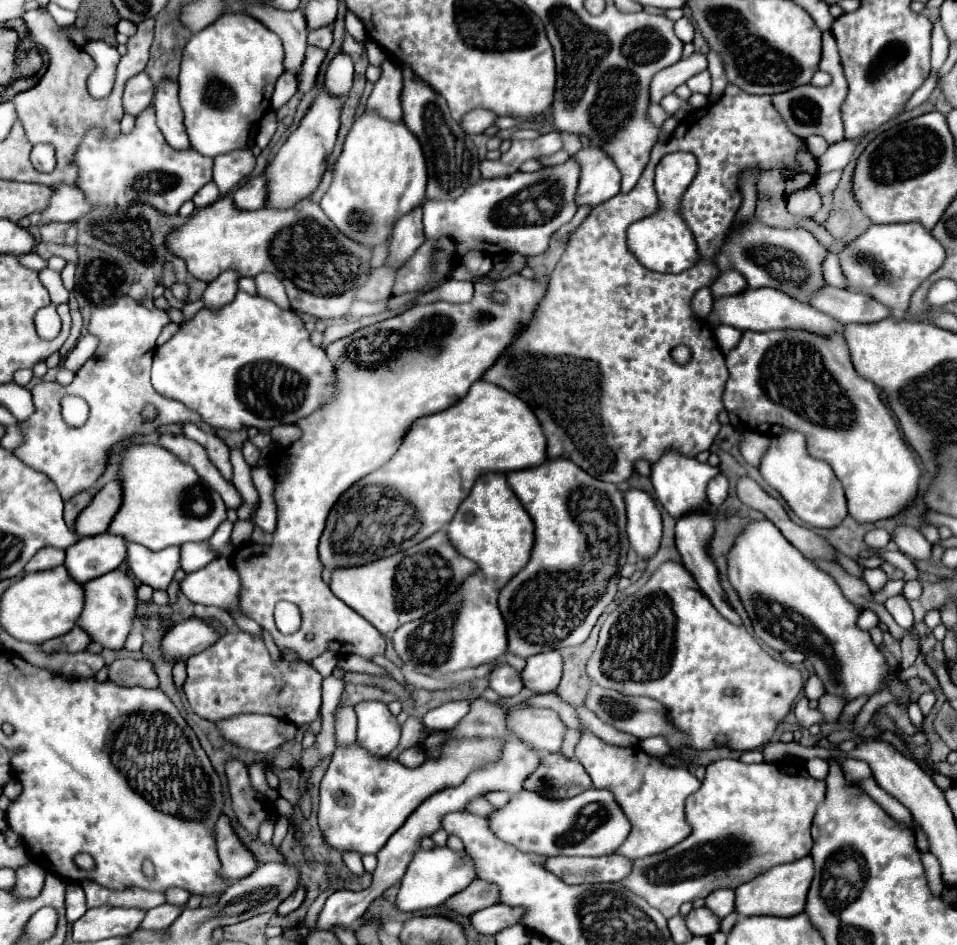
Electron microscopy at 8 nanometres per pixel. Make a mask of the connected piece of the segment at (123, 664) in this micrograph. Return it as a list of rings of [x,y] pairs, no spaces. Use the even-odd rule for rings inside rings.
[[[120,658],[108,666],[108,680],[120,686],[144,686],[156,688],[158,676],[148,660],[138,658]]]

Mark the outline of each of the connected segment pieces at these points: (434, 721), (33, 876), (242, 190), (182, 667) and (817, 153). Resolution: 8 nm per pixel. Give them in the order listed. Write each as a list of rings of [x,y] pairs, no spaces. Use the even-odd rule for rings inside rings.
[[[452,700],[446,702],[434,710],[430,710],[422,722],[426,724],[426,728],[434,728],[434,730],[450,730],[454,728],[462,716],[466,716],[470,710],[470,702],[468,700]]]
[[[36,862],[16,868],[16,884],[10,888],[12,896],[16,898],[38,896],[44,886],[44,876],[46,876],[46,870]]]
[[[264,174],[250,178],[246,184],[242,184],[234,194],[234,204],[242,210],[258,210],[268,204],[266,200],[268,194],[268,178]]]
[[[178,662],[178,664],[174,664],[172,678],[174,678],[174,686],[176,686],[178,690],[182,690],[182,686],[184,686],[184,680],[186,680],[186,664],[184,664],[184,662]]]
[[[810,136],[810,138],[806,138],[806,146],[808,146],[808,150],[810,150],[810,154],[814,158],[820,158],[826,152],[826,148],[828,148],[828,144],[826,144],[826,140],[822,136]]]

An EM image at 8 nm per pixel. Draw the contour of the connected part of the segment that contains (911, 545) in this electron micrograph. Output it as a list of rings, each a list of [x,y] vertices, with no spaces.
[[[904,524],[898,526],[894,542],[898,544],[900,552],[904,552],[912,560],[922,560],[922,562],[932,560],[932,544],[918,530],[910,526]]]

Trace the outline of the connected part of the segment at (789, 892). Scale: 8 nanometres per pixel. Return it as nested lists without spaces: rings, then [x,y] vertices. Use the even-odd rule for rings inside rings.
[[[810,856],[800,858],[792,864],[780,864],[768,870],[764,876],[758,876],[752,882],[736,888],[736,914],[740,916],[780,916],[780,918],[796,916],[804,912],[806,892],[810,888],[812,876],[814,876],[814,866],[812,866]]]

